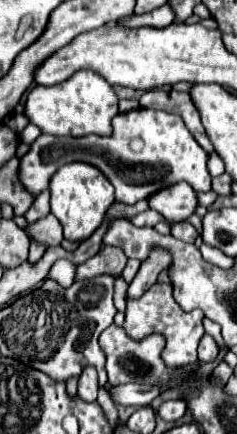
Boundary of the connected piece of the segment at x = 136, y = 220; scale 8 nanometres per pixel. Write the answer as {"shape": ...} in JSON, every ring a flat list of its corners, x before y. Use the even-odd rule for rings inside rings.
{"shape":[[144,210,144,212,136,214,130,222,132,222,134,226,156,226,158,222,166,222,166,224,170,224,170,226,174,226,174,224,176,224,176,222,170,222,170,220,162,218,162,214,154,212,154,210]]}

